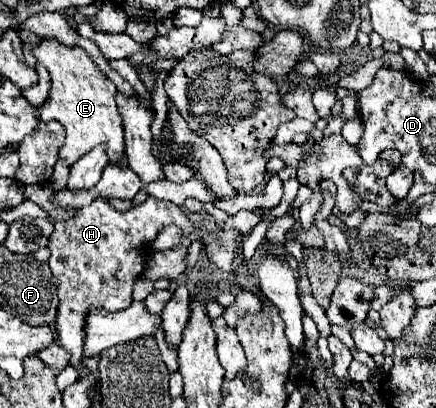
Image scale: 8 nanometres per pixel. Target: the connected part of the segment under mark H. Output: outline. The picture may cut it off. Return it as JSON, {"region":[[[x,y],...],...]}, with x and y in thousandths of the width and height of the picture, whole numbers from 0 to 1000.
{"region":[[[227,483],[209,502],[181,512],[158,542],[126,547],[126,566],[108,600],[117,615],[112,654],[135,689],[135,762],[126,792],[135,836],[163,865],[163,895],[181,904],[186,924],[209,914],[204,904],[186,900],[195,826],[190,797],[200,757],[291,757],[305,743],[305,699],[333,659],[328,600],[351,591],[360,571],[383,551],[411,556],[424,576],[447,561],[433,532],[406,502],[356,483],[337,483],[333,498],[287,522],[264,517],[245,488]]]}

